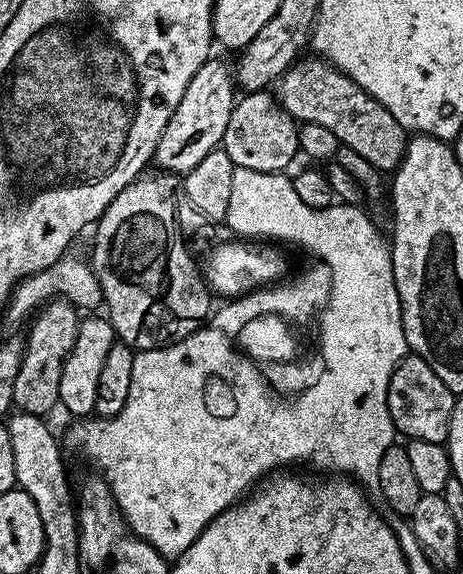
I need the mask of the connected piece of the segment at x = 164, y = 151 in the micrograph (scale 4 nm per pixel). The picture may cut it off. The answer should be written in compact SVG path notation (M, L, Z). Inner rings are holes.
M210 58L206 60L203 67L195 70L195 78L191 78L191 82L187 82L187 90L183 90L183 98L179 98L179 106L175 106L175 110L159 138L153 155L156 167L166 172L184 174L195 170L195 166L199 166L199 162L203 162L203 158L207 158L207 154L211 154L211 150L220 148L221 139L227 130L227 122L231 122L231 110L235 103L233 92L235 93L235 72L230 65L228 68L227 65L220 64L216 58Z

